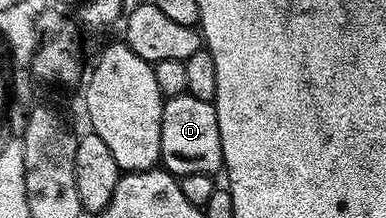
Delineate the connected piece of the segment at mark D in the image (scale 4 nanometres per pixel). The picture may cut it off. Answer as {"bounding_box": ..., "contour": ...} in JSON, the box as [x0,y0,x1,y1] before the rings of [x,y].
{"bounding_box":[160,94,223,177],"contour":[[[189,94],[171,96],[163,103],[160,118],[160,164],[176,177],[188,174],[214,176],[223,171],[222,139],[216,110],[209,100],[192,98]]]}

